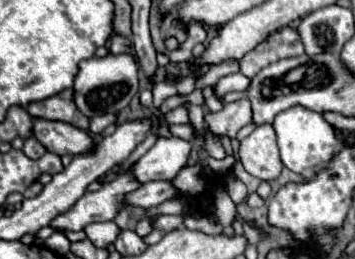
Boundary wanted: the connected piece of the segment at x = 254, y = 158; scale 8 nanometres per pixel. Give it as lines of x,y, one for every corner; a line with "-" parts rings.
257,125
255,131
241,141
239,161
251,175
263,181
271,181
281,175
283,163
279,159
277,139
271,125

